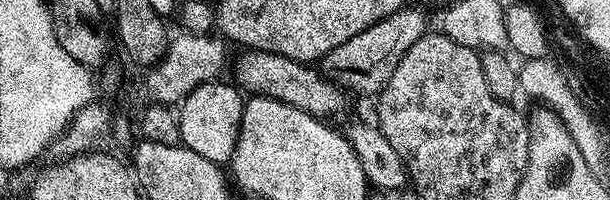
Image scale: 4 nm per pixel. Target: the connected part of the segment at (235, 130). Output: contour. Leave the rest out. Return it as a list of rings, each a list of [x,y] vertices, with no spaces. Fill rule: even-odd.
[[[211,82],[192,90],[177,109],[181,143],[196,150],[200,158],[208,158],[213,164],[225,165],[236,150],[238,135],[242,129],[244,96],[233,83]]]

